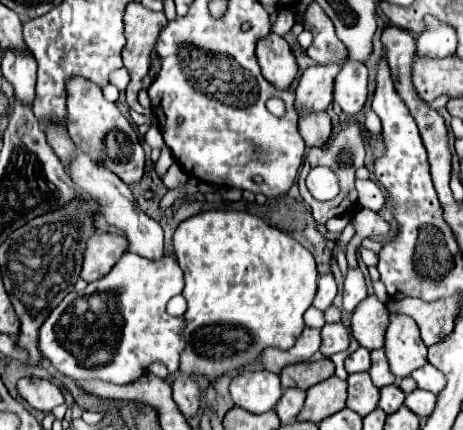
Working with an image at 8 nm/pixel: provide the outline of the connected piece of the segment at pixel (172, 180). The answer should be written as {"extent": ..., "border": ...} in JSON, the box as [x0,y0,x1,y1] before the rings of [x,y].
{"extent":[162,163,188,189],"border":[[[172,163],[172,167],[164,173],[162,181],[164,181],[164,185],[166,185],[168,189],[174,189],[174,187],[178,187],[178,185],[184,185],[184,183],[188,181],[188,175],[180,169],[178,163]]]}

